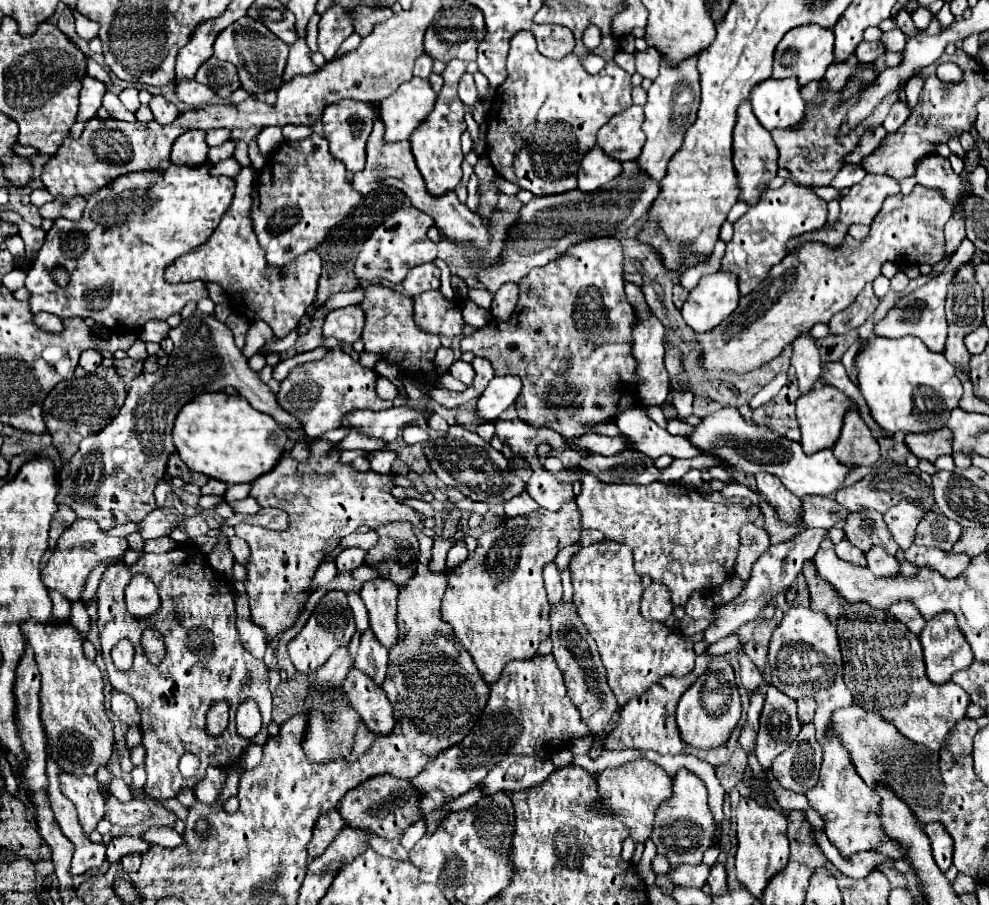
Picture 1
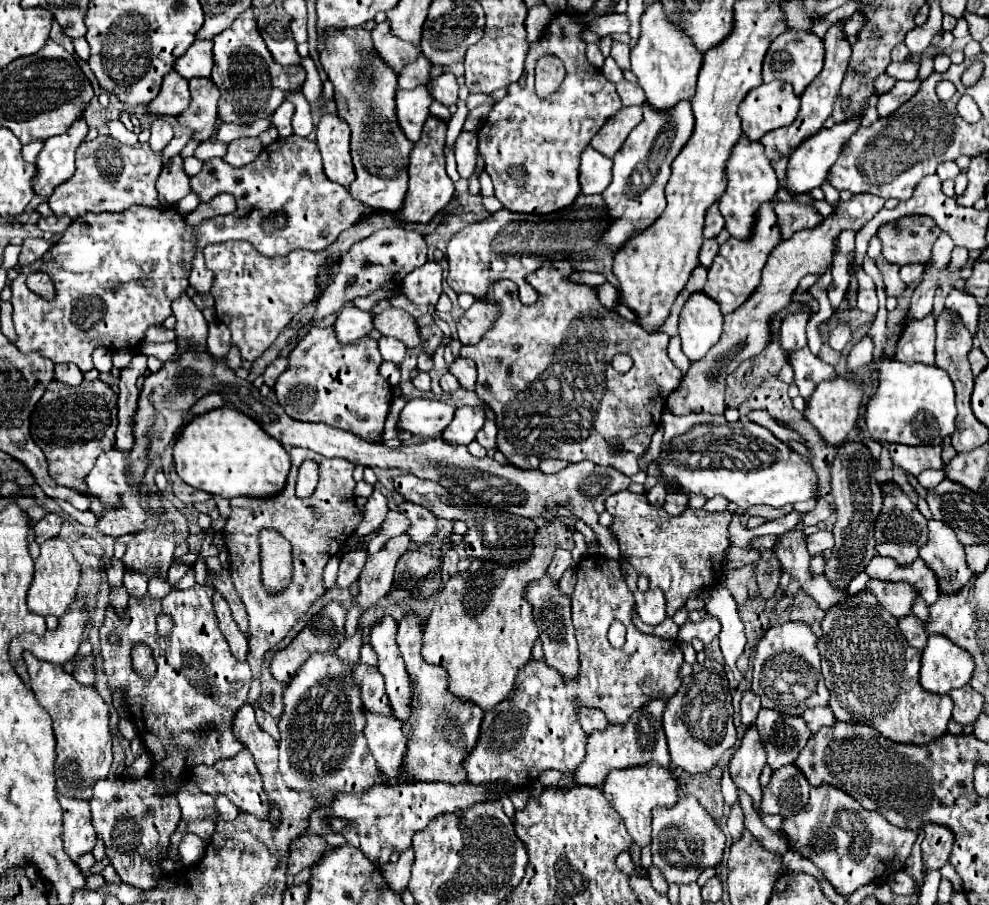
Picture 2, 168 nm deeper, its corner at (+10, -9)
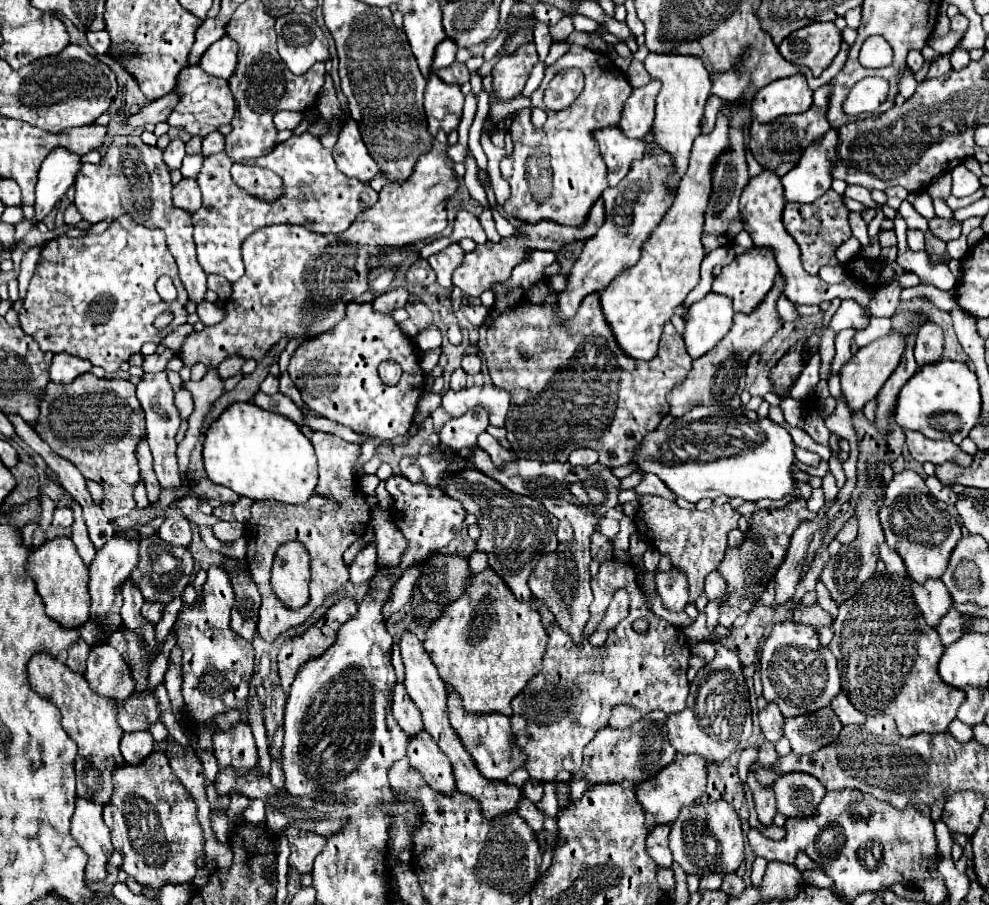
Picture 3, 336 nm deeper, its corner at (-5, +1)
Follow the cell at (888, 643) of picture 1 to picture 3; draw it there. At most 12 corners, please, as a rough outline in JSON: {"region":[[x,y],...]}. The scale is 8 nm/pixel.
{"region":[[874,574],[828,650],[842,690],[902,736],[946,732],[964,690],[910,578]]}

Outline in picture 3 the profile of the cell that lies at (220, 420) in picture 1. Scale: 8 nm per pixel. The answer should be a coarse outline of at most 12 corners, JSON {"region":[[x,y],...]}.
{"region":[[252,402],[204,434],[214,484],[252,500],[306,502],[310,440]]}

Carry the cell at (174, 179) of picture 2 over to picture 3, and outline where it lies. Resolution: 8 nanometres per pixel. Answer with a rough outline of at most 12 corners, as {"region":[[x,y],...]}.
{"region":[[182,178],[174,186],[174,206],[196,212],[202,202],[196,180]]}

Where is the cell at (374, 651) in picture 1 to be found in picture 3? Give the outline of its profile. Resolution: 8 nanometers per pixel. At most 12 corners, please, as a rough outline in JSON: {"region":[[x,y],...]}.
{"region":[[402,682],[392,690],[392,714],[406,734],[424,728]]}

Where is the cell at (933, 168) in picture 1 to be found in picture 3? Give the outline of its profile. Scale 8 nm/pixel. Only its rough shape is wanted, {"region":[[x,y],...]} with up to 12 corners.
{"region":[[940,174],[926,194],[948,198],[952,190],[952,176]]}

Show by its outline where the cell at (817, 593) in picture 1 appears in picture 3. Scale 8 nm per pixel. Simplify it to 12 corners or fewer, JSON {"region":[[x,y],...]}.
{"region":[[820,604],[798,606],[794,622],[832,626],[832,616],[824,614]]}

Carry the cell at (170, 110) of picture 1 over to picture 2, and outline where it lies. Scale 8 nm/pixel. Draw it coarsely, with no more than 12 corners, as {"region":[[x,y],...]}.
{"region":[[163,118],[151,126],[149,146],[163,150],[173,138],[171,126]]}

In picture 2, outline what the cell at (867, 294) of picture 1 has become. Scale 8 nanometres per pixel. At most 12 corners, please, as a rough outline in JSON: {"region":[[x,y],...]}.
{"region":[[845,324],[831,332],[829,346],[843,350],[851,338],[851,328]]}

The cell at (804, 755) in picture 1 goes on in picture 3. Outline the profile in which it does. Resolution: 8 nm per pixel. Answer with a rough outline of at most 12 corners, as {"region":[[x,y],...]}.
{"region":[[782,774],[774,782],[778,812],[814,814],[826,794],[812,774]]}

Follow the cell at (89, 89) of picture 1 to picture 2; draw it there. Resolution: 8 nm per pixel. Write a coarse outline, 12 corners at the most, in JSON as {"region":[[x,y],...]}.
{"region":[[85,120],[45,140],[33,192],[49,198],[75,172]]}

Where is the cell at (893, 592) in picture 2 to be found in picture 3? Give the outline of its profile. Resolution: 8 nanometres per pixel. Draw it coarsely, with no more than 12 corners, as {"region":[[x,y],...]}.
{"region":[[942,580],[912,582],[912,594],[932,628],[952,608]]}

